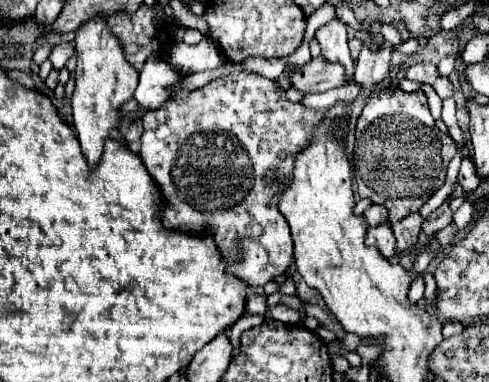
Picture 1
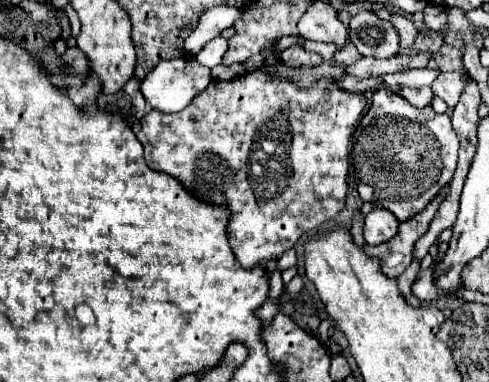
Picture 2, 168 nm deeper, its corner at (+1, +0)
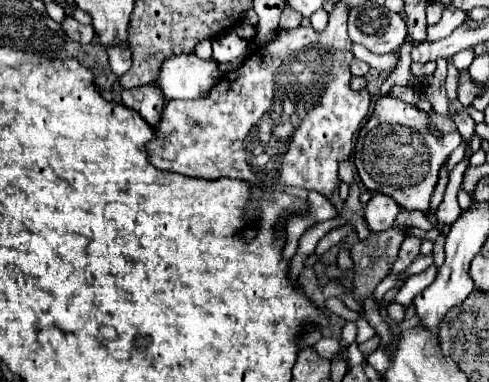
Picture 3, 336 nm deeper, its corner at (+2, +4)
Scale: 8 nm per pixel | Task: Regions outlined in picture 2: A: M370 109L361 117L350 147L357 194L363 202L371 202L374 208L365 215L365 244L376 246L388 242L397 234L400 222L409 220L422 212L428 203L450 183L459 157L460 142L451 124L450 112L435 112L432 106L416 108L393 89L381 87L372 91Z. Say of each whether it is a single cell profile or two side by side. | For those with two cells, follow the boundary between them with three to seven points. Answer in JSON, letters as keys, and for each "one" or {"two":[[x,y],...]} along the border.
{"A":{"two":[[374,206],[381,205],[399,222]]}}

